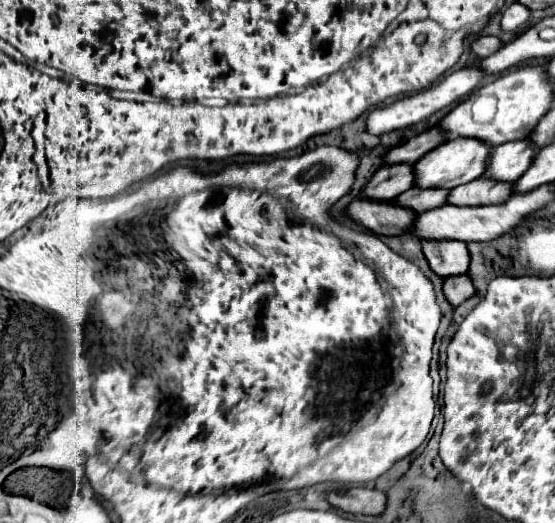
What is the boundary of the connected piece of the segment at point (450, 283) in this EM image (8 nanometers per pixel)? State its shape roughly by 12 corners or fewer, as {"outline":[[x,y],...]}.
{"outline":[[469,275],[443,281],[443,295],[457,307],[473,295]]}

